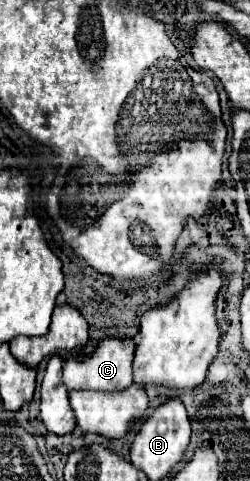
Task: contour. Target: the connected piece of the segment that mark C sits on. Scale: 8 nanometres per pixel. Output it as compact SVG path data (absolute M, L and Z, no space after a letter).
M107 338L97 346L97 350L89 358L83 358L83 354L79 354L77 358L69 358L63 364L63 386L67 388L67 392L73 392L73 390L123 392L133 384L133 372L131 372L133 352L135 352L133 340Z

